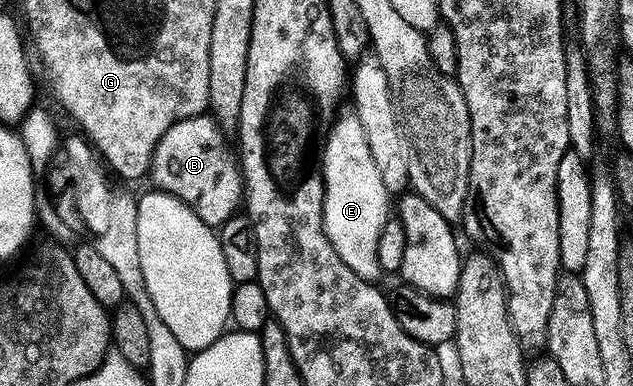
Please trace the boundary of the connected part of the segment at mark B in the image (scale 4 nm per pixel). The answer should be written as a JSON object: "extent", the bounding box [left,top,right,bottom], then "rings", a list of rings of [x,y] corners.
{"extent":[149,113,245,228],"rings":[[[210,113],[181,120],[161,136],[149,171],[154,189],[172,194],[185,203],[197,204],[201,220],[214,228],[223,226],[245,202],[243,172],[232,147],[231,150],[227,147],[227,138]]]}

